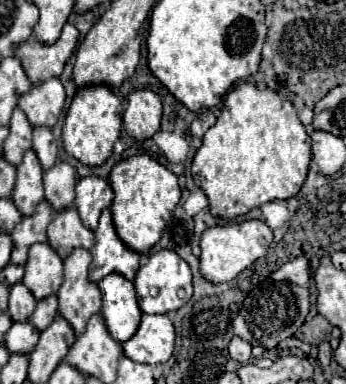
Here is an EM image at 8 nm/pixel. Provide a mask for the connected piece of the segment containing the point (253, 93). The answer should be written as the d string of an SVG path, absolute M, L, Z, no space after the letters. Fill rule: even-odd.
M246 81L232 87L232 91L226 95L218 121L206 131L202 147L194 155L192 177L194 183L208 195L212 215L232 219L236 215L248 213L252 207L260 207L262 203L294 197L306 181L310 161L312 139L298 119L296 107L290 101L280 99L280 95L270 87L260 89L256 83Z

